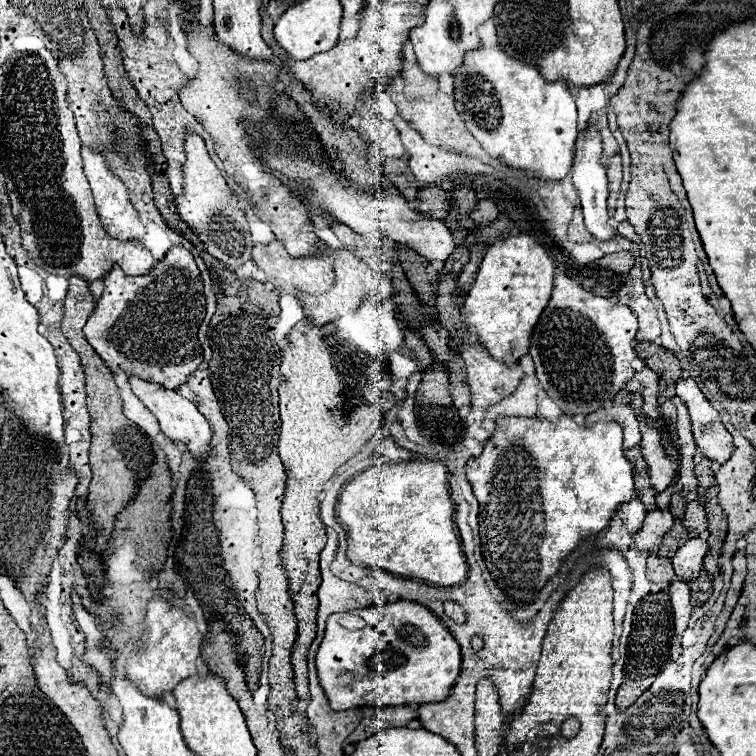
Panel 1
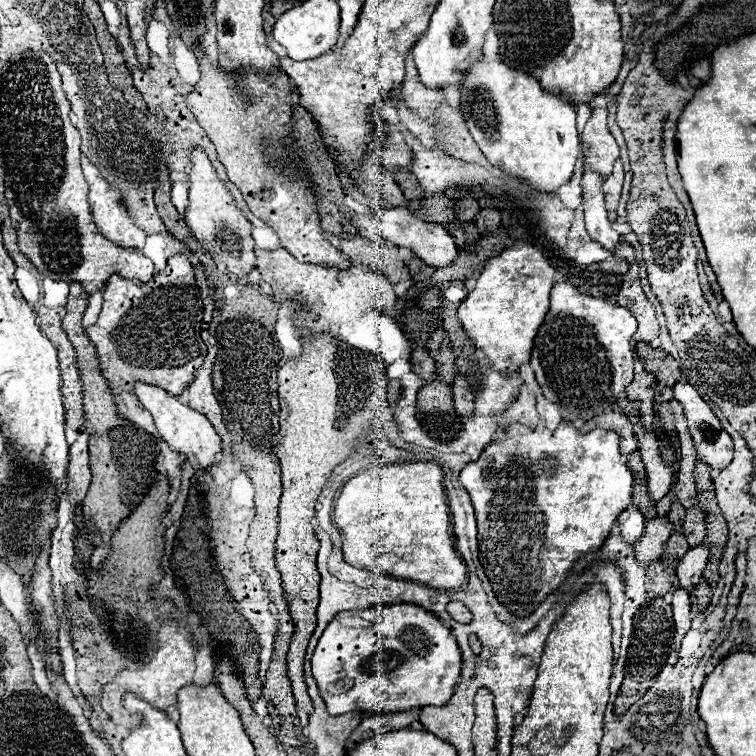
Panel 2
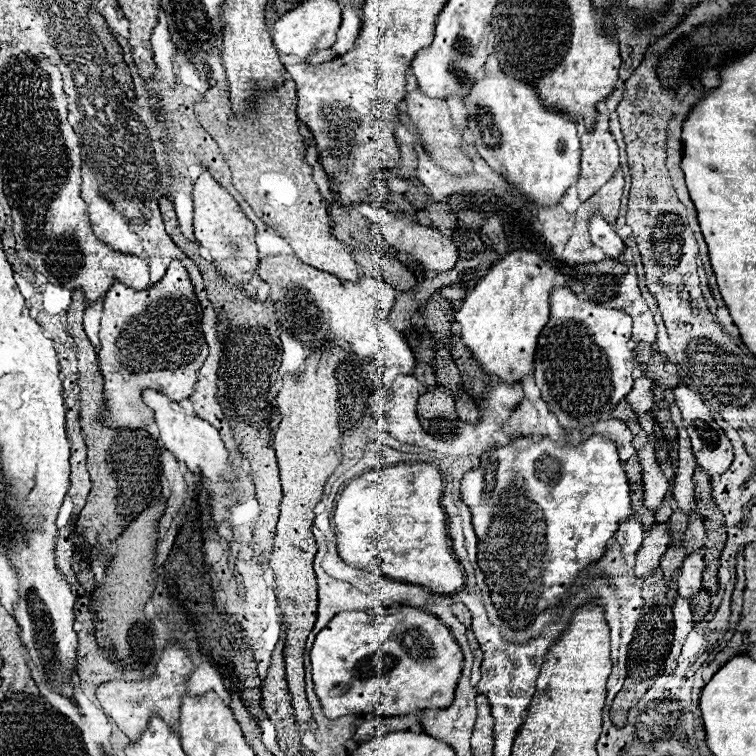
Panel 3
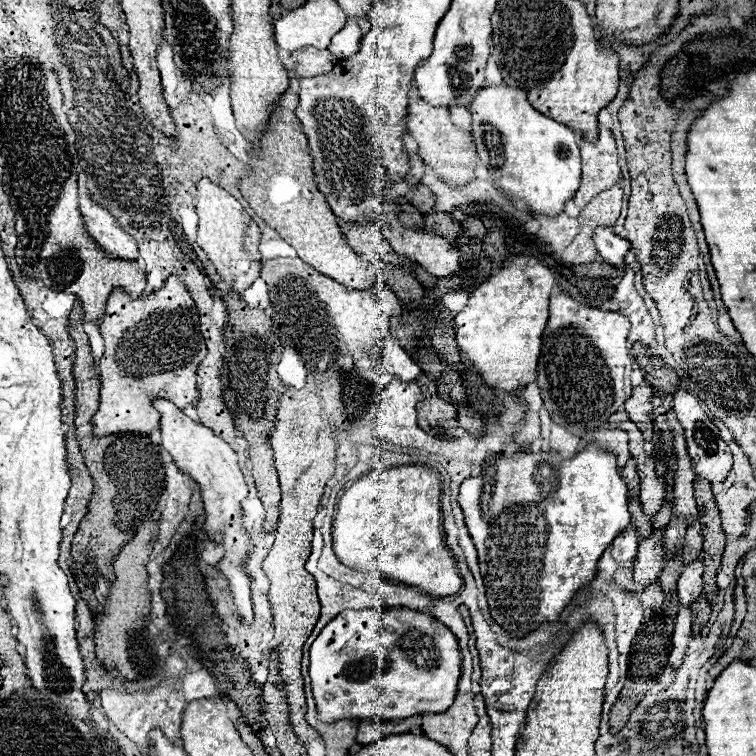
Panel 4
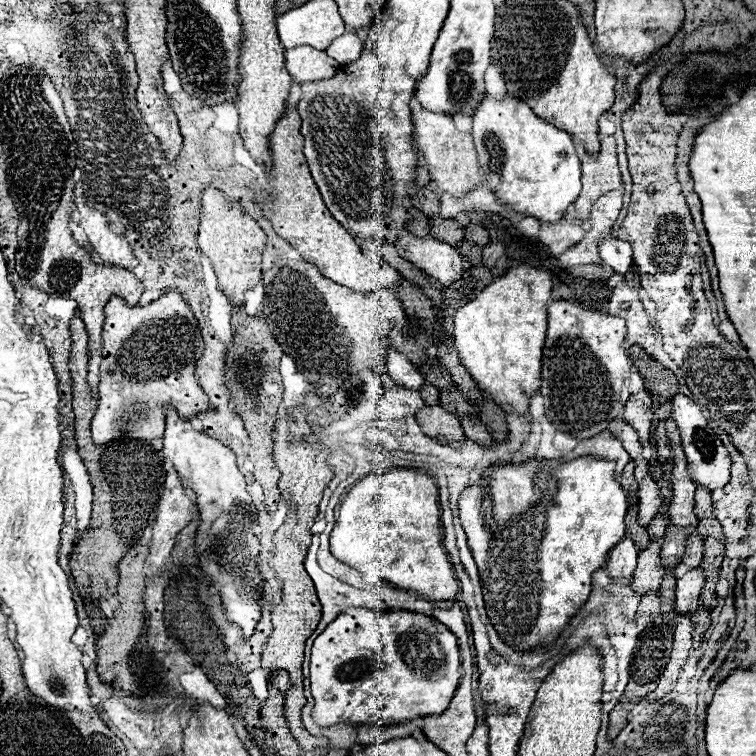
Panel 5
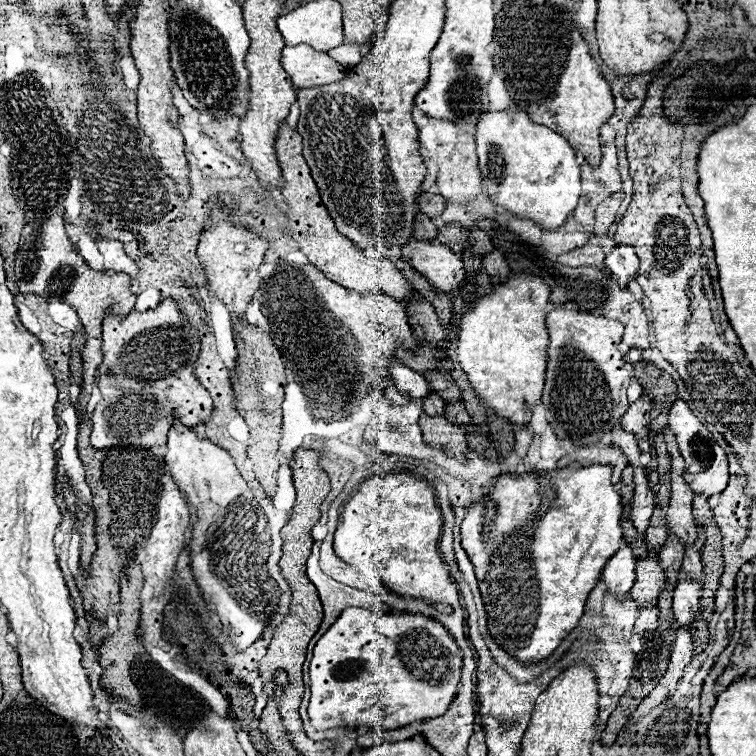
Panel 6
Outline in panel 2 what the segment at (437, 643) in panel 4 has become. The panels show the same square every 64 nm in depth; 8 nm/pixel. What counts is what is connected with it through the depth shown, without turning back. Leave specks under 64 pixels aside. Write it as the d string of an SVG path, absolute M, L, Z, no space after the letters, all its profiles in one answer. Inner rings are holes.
M384 604L372 610L350 610L340 612L324 630L318 640L318 646L312 656L314 680L320 688L320 694L326 702L330 714L344 712L402 712L404 708L422 708L434 704L446 704L452 696L454 686L460 678L462 654L456 644L454 634L428 610L416 604ZM340 618L362 618L368 624L364 628L346 628L340 624Z

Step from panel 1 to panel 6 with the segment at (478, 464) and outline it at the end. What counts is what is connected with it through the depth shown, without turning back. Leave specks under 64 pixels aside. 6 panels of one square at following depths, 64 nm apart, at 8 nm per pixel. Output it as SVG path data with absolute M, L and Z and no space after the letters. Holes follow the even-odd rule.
M572 462L566 468L550 470L550 478L548 478L548 472L544 476L540 472L526 472L522 476L502 474L494 480L494 484L492 484L490 492L484 496L484 500L474 502L466 508L464 520L460 524L460 528L462 528L462 546L464 546L466 554L470 556L472 564L476 568L474 572L476 572L476 578L480 582L480 592L482 592L482 600L484 600L486 614L488 614L488 630L490 630L492 638L520 662L536 662L536 660L548 658L558 648L562 638L578 624L578 620L582 616L582 610L584 610L584 604L586 604L586 598L592 592L594 584L598 582L606 560L610 560L610 556L622 544L622 528L620 528L622 496L620 496L618 488L610 482L610 476L612 476L612 466L604 466L604 464L582 466L578 462Z

